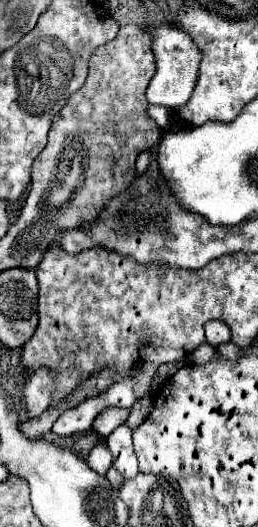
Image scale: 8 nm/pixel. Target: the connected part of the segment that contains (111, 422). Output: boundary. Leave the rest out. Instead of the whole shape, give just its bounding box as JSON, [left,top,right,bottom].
[92,408,130,438]

